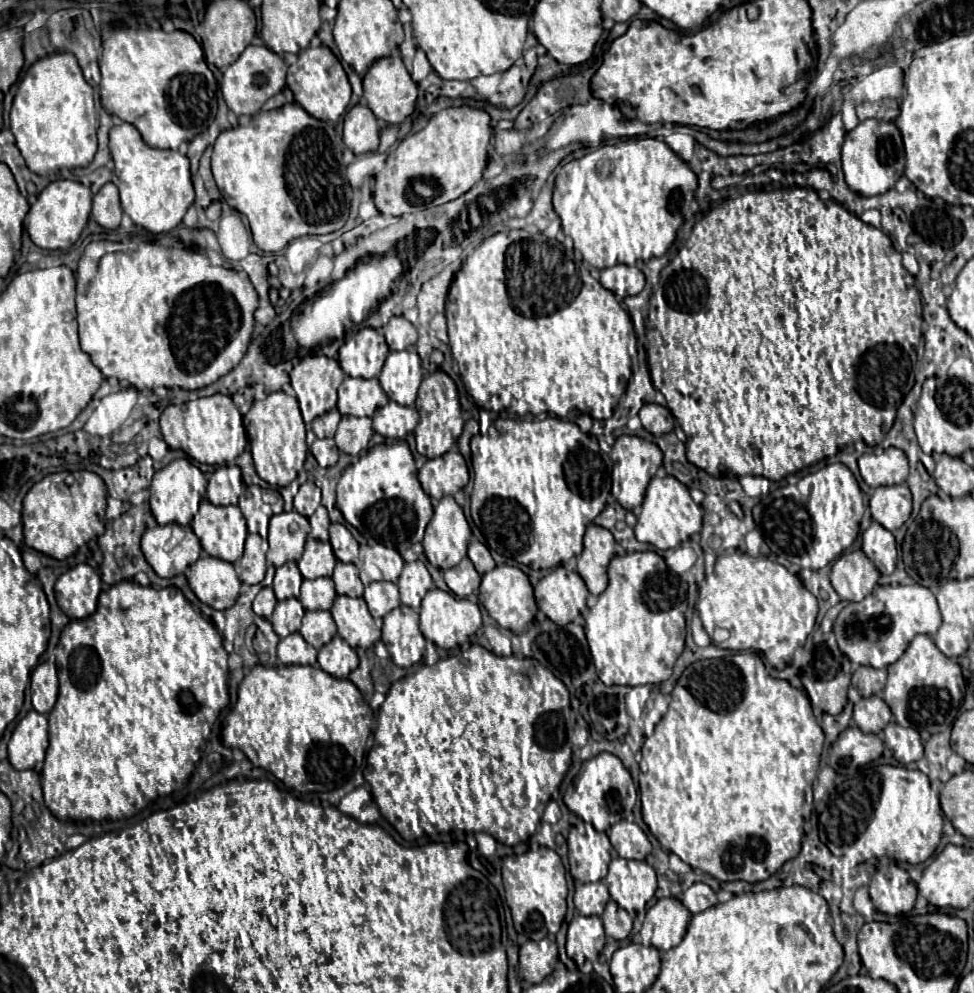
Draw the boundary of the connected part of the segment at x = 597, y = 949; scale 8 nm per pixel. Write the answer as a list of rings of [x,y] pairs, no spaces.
[[[575,915],[573,921],[568,924],[566,936],[567,955],[573,957],[581,967],[587,959],[595,961],[605,945],[605,931],[603,923],[597,915],[585,917]]]

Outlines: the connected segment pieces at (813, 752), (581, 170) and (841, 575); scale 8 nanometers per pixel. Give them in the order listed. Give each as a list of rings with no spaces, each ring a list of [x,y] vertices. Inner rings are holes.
[[[753,651],[747,653],[731,653],[723,659],[703,659],[691,663],[681,677],[677,679],[671,691],[671,703],[663,719],[655,725],[655,733],[645,739],[643,743],[643,759],[639,762],[639,799],[643,805],[643,821],[647,823],[649,831],[657,837],[657,841],[671,853],[679,855],[687,865],[693,869],[701,869],[703,873],[719,879],[719,881],[747,881],[757,883],[771,877],[785,861],[793,859],[801,851],[801,837],[803,837],[803,805],[811,807],[813,793],[811,783],[817,777],[819,767],[819,753],[823,749],[823,731],[815,721],[811,711],[811,703],[807,705],[807,693],[803,689],[791,687],[783,679],[773,679],[761,657]]]
[[[645,137],[629,139],[615,147],[599,147],[597,151],[569,161],[561,167],[555,179],[553,207],[561,217],[563,233],[575,243],[583,259],[597,269],[613,267],[617,263],[635,265],[637,259],[649,261],[661,257],[673,243],[679,225],[685,219],[689,203],[695,199],[697,179],[685,161],[681,161],[663,141]]]
[[[845,551],[835,559],[829,579],[841,599],[861,601],[877,585],[879,571],[875,571],[875,565],[863,551]]]

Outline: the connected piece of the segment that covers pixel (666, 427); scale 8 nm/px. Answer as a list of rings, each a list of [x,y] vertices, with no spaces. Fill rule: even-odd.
[[[657,403],[643,405],[639,411],[639,417],[641,417],[643,427],[657,437],[673,431],[673,427],[675,427],[675,417],[671,415],[671,411],[663,405],[657,405]]]

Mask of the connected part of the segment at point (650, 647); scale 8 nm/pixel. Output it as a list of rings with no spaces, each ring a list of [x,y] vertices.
[[[643,551],[643,553],[627,553],[623,557],[615,555],[609,563],[609,587],[597,597],[597,603],[591,607],[591,613],[585,620],[585,635],[592,655],[593,663],[597,667],[597,675],[605,685],[647,685],[647,683],[661,683],[667,681],[671,677],[673,665],[679,659],[679,655],[683,653],[685,647],[685,609],[687,609],[687,585],[681,583],[681,577],[671,571],[665,563],[665,559],[661,555],[657,555],[655,551]]]

